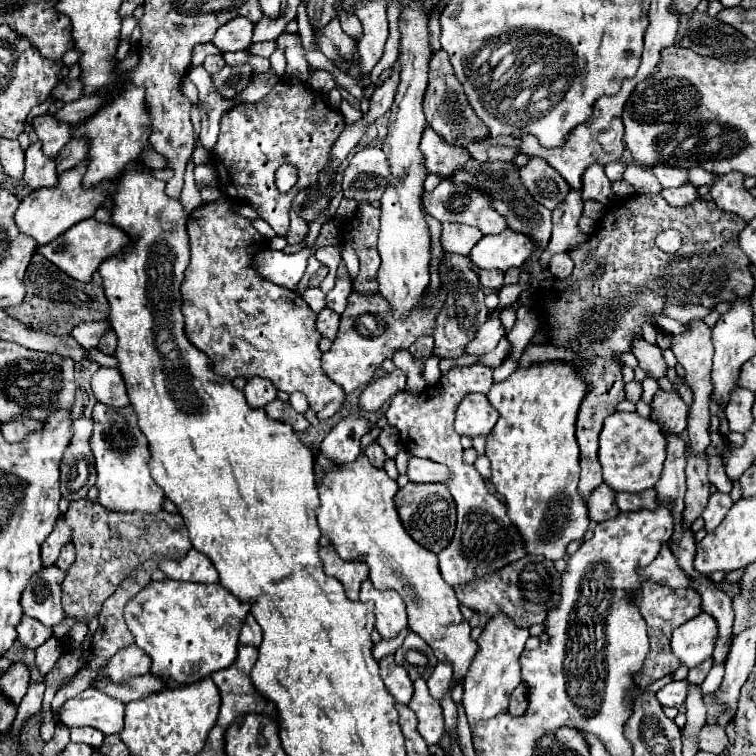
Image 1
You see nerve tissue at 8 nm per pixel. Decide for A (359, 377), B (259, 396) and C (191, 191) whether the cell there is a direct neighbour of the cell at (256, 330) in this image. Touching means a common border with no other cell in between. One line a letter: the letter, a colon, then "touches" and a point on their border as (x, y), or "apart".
A: touches (330, 378)
B: touches (265, 378)
C: touches (196, 208)

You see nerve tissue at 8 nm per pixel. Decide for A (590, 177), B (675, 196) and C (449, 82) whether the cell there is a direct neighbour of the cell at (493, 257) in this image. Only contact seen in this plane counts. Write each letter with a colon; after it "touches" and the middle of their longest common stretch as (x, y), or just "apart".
A: apart
B: apart
C: apart

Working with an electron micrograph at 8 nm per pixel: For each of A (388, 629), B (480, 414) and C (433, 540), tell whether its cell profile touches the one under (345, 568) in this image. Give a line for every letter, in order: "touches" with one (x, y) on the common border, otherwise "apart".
A: touches (360, 588)
B: apart
C: apart

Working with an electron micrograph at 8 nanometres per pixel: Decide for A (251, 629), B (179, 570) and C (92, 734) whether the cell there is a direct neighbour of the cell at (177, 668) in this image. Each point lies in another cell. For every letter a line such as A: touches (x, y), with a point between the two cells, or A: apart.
A: touches (241, 628)
B: touches (192, 581)
C: apart

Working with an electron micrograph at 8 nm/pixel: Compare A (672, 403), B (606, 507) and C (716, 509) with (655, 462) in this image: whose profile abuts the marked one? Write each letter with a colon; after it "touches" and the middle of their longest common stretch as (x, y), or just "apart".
A: touches (656, 421)
B: touches (609, 486)
C: apart

